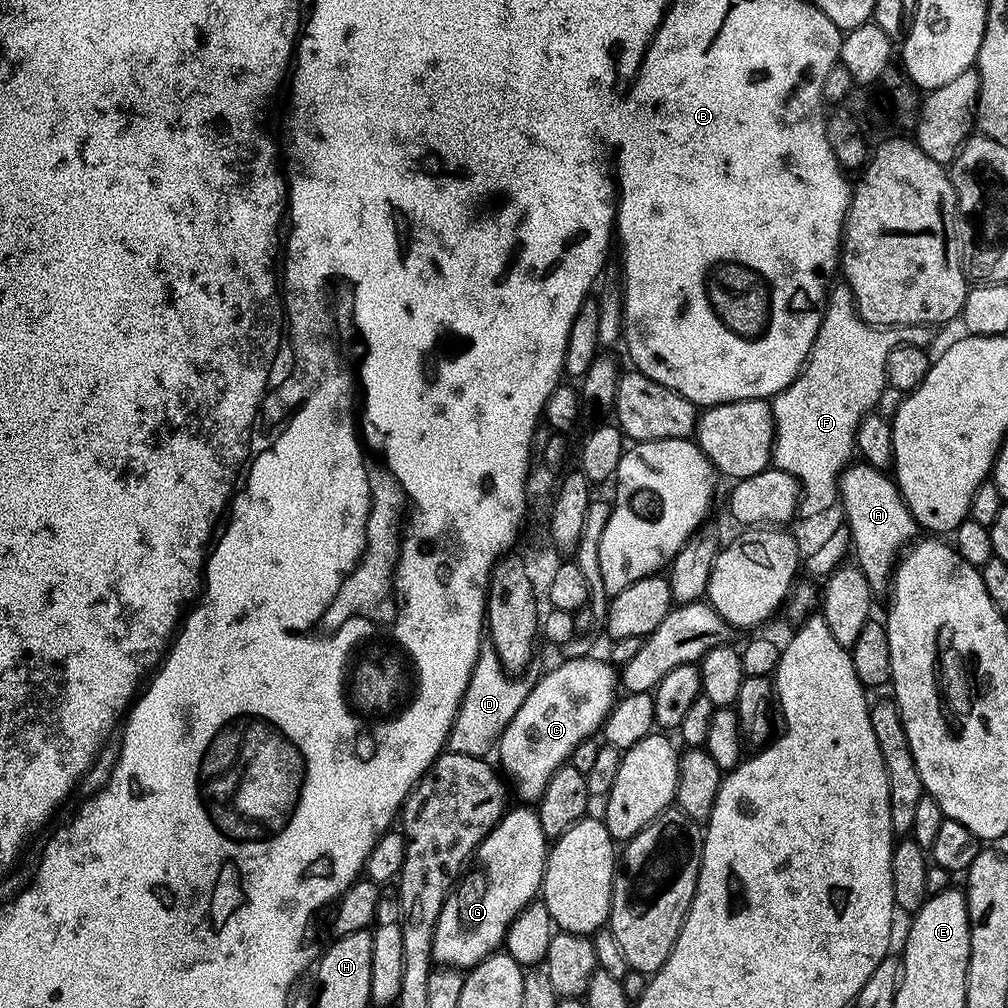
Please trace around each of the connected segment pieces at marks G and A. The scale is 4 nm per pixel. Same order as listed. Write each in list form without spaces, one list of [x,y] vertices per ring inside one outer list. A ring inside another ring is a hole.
[[[528,806],[520,807],[509,807],[498,826],[494,826],[492,833],[476,849],[476,869],[473,872],[465,871],[459,883],[449,892],[448,900],[442,906],[442,914],[438,914],[432,939],[432,958],[437,965],[467,970],[485,960],[505,943],[508,928],[516,916],[541,895],[550,841],[542,834],[542,822],[538,822],[535,811]]]
[[[852,462],[840,473],[838,504],[841,509],[844,507],[844,520],[851,536],[851,551],[854,556],[856,552],[855,567],[862,570],[873,593],[887,593],[898,557],[906,546],[913,543],[917,535],[915,532],[918,532],[918,525],[904,501],[904,495],[887,471],[872,468],[865,462]]]

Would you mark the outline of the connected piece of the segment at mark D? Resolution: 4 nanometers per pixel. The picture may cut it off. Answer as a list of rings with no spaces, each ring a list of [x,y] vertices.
[[[490,646],[481,647],[466,694],[456,711],[452,729],[448,735],[447,751],[471,756],[484,756],[493,751],[504,728],[514,718],[527,698],[529,681],[508,673],[498,654]]]

